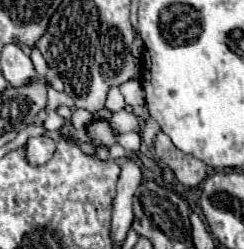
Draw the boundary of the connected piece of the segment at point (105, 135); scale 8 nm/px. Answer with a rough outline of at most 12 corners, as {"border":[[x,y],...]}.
{"border":[[92,121],[88,129],[96,143],[114,145],[114,131],[106,121]]}

